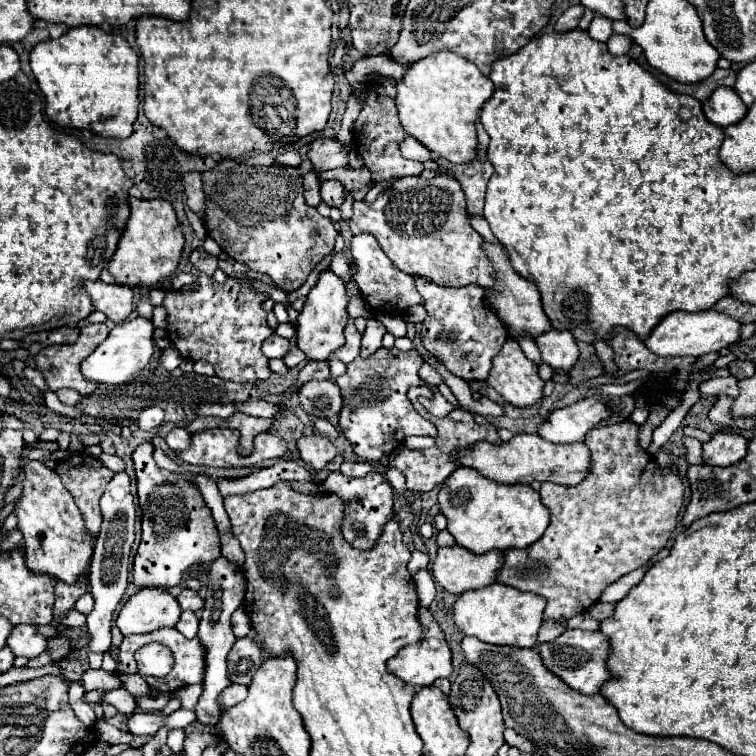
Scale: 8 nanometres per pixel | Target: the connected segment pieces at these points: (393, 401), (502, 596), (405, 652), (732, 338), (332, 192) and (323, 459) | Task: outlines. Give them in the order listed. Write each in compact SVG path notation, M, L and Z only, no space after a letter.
M382 347L374 357L358 357L348 363L346 373L336 379L344 399L338 425L360 461L374 463L382 457L392 455L404 445L404 439L410 435L436 437L434 423L420 417L414 407L410 407L410 399L406 397L406 391L412 385L426 383L418 375L422 365L424 357L416 349L398 351L396 347Z
M492 583L482 589L464 591L452 605L452 617L456 627L464 635L478 637L480 641L492 645L514 645L514 647L534 647L538 629L542 625L542 611L546 601L534 593L524 593L514 587Z
M420 607L418 611L418 619L424 627L424 635L422 635L422 641L416 643L416 645L406 645L402 647L402 651L398 651L392 659L388 659L386 667L392 675L396 675L398 679L402 679L404 683L410 683L414 687L426 687L426 685L432 685L436 679L440 677L450 677L452 673L452 665L450 665L450 647L444 639L444 633L442 629L438 627L438 623L434 621L432 613L426 609L426 607Z
M714 309L698 311L698 313L672 311L672 315L666 315L660 319L660 323L652 329L652 333L646 337L644 343L658 357L674 357L674 355L702 357L706 353L720 351L720 349L736 343L738 337L740 337L738 321L730 319L728 315L718 313Z
M326 179L326 181L322 181L322 185L320 185L320 195L322 195L322 201L328 203L330 207L340 207L342 201L344 201L346 191L344 191L344 185L342 185L340 181L336 181L336 179Z
M310 435L310 437L300 437L298 439L298 451L300 457L312 467L312 469L322 469L326 463L330 463L336 455L336 447L328 437L322 435Z

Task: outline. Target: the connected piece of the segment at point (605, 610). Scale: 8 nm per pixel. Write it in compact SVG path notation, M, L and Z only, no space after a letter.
M594 603L594 605L588 609L588 613L590 613L596 621L602 621L602 619L606 619L606 617L612 615L612 609L614 609L614 605L610 605L610 603Z

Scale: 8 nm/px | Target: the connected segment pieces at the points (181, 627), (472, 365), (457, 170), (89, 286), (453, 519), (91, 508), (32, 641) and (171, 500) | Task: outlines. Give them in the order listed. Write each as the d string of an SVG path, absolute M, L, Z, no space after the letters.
M184 611L176 629L186 637L186 639L194 639L198 633L198 615L192 611Z
M416 279L418 293L426 299L428 311L420 335L424 349L434 355L450 373L466 381L484 381L490 373L494 355L508 339L508 331L494 311L484 303L482 287L440 287L428 279Z
M436 157L434 161L442 169L440 171L442 175L450 175L462 185L468 201L468 213L474 217L484 217L482 209L484 209L486 183L490 181L494 167L488 161L474 161L466 165L454 165L442 157Z
M86 281L84 283L88 295L92 297L92 305L102 311L110 321L124 323L134 311L134 289L126 285L106 285L102 281Z
M458 467L442 485L438 491L438 507L448 519L448 531L454 535L456 543L466 547L472 553L488 553L492 549L506 551L510 547L514 549L526 549L532 543L540 539L540 535L546 531L550 523L550 511L542 505L542 499L538 491L534 491L530 485L500 485L484 475L480 475L476 469L470 467Z
M84 451L72 453L68 459L58 461L54 471L60 475L66 489L74 495L74 501L84 517L86 531L96 537L104 519L100 511L100 497L114 473Z
M16 625L6 639L6 647L10 647L14 655L32 659L46 649L46 637L42 637L32 625Z
M144 441L134 449L134 469L138 483L138 499L142 507L142 541L134 559L134 585L150 589L168 589L184 581L196 563L210 563L220 557L220 531L210 507L194 483L182 475L170 473L154 461L152 441Z

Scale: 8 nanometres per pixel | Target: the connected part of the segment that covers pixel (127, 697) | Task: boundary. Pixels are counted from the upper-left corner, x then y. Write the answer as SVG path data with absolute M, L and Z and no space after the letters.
M124 687L114 689L114 691L106 691L106 693L102 695L102 701L100 701L100 703L110 703L110 705L114 705L120 713L126 713L126 715L134 713L134 709L137 707L134 697L132 697Z

